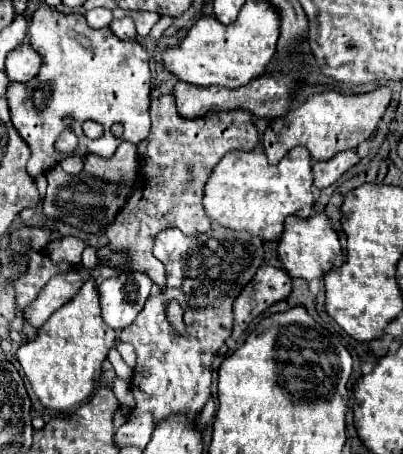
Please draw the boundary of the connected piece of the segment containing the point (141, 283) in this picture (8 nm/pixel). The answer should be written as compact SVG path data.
M144 273L118 275L100 285L102 319L114 331L128 327L142 311L152 289L152 281Z

